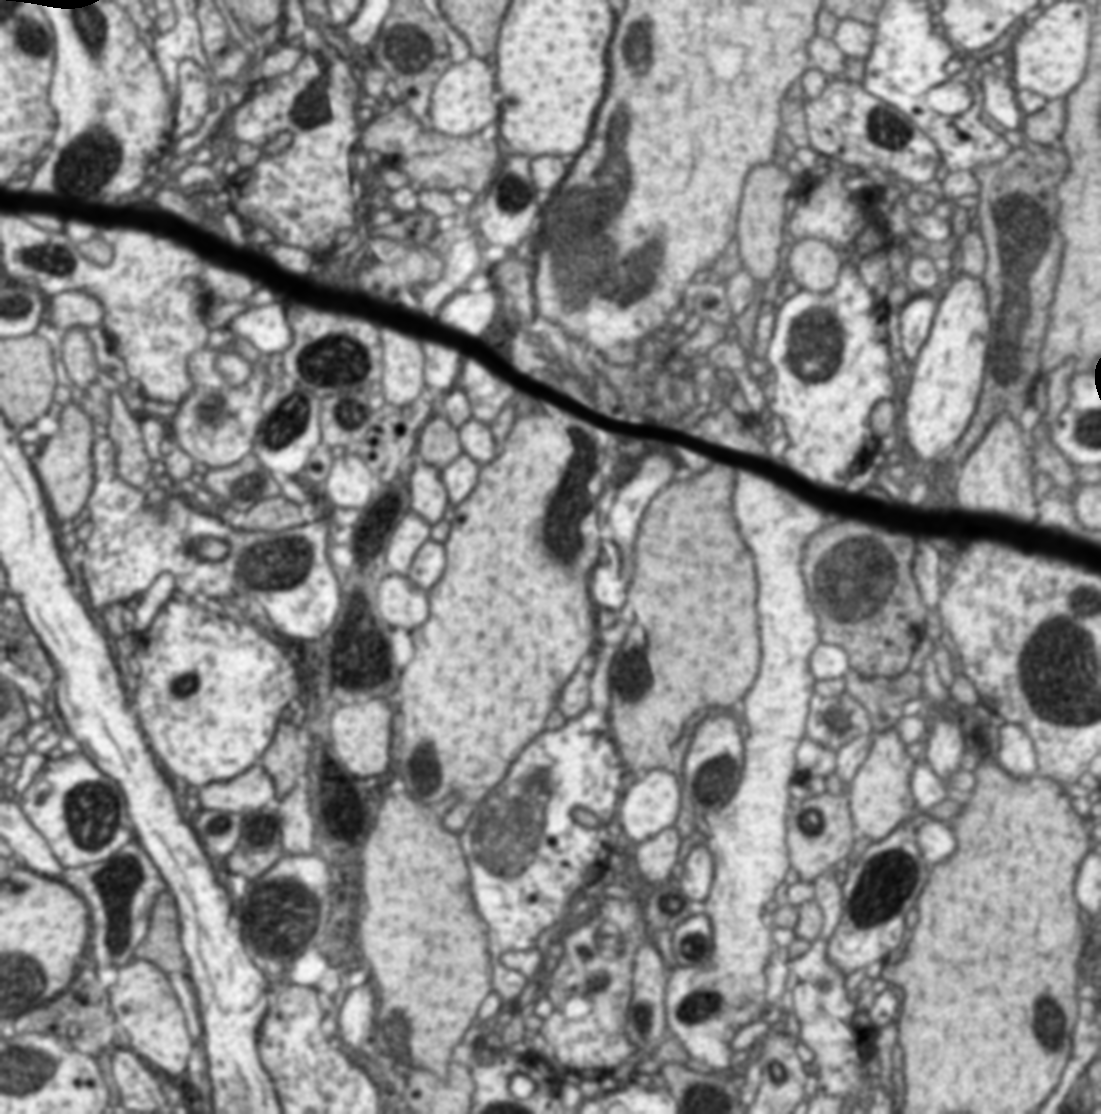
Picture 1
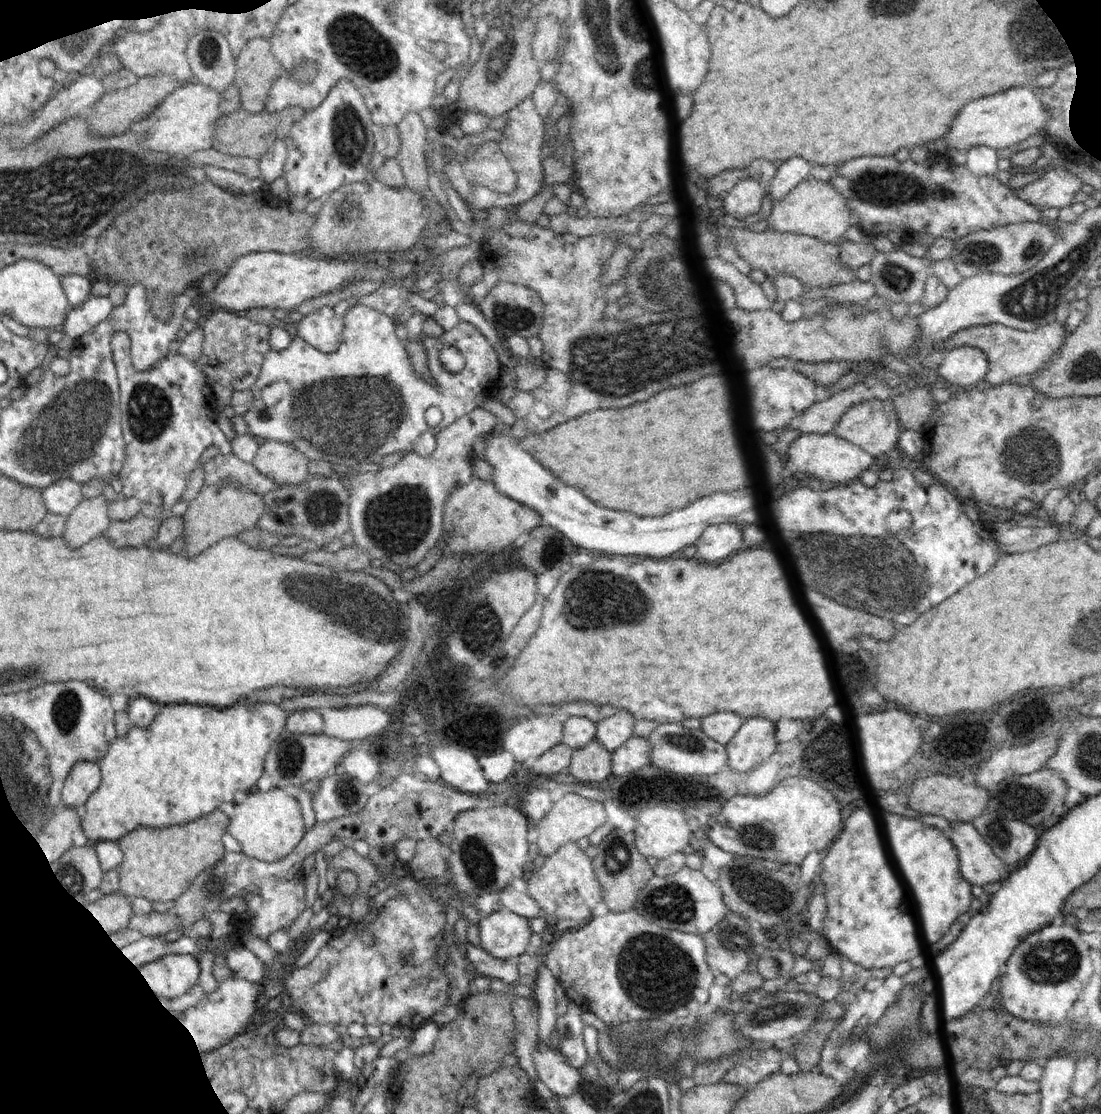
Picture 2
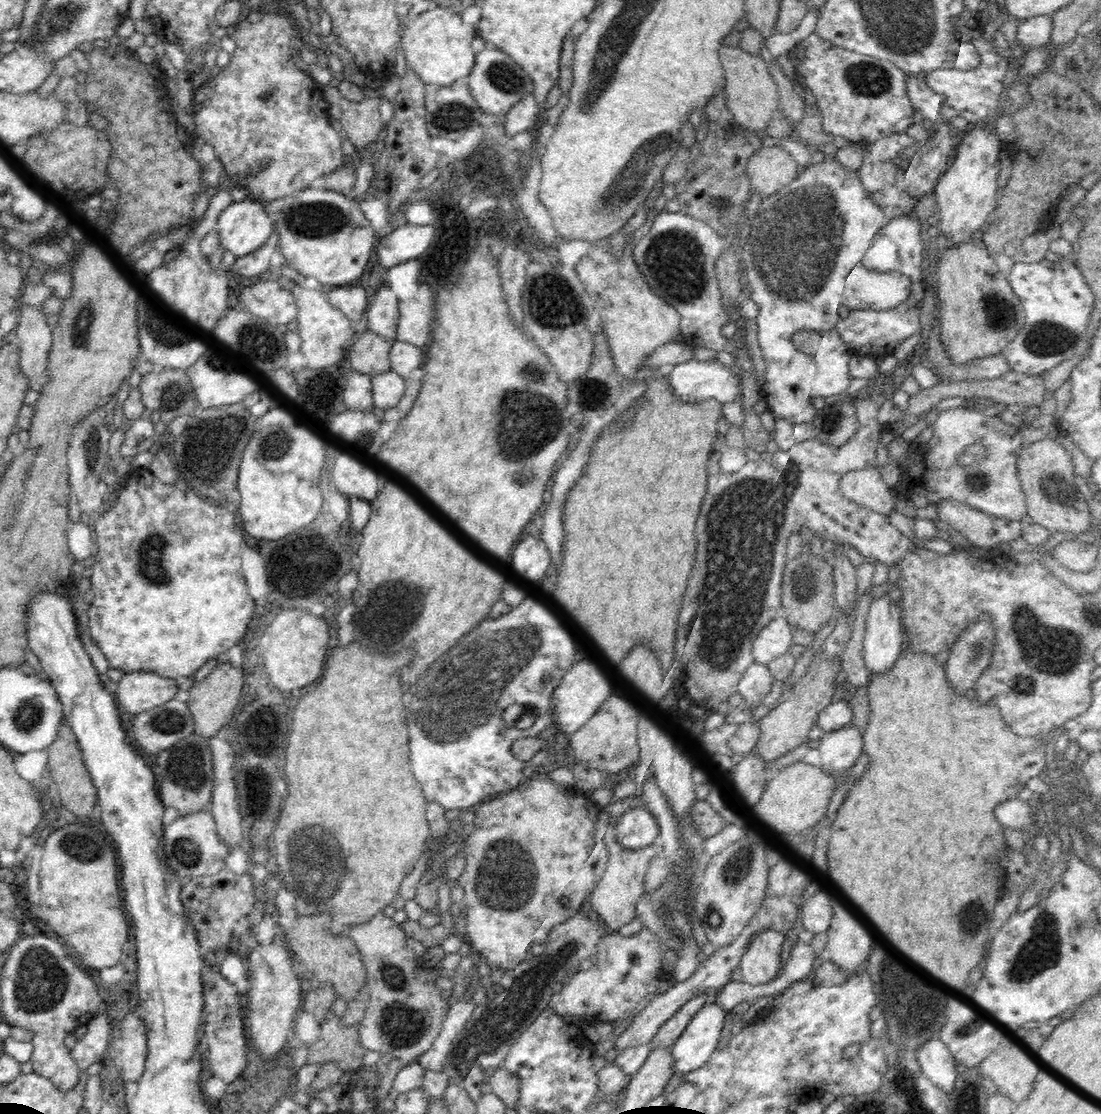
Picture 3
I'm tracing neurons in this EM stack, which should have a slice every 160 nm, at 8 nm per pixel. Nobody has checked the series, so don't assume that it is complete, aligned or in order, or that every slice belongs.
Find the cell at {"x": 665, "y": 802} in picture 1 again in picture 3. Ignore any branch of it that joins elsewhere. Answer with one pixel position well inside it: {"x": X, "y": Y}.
{"x": 588, "y": 683}

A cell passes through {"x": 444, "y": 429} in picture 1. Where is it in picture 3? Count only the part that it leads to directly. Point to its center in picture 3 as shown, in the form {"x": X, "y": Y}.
{"x": 370, "y": 355}

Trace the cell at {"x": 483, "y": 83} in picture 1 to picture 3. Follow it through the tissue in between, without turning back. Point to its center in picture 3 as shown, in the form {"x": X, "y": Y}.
{"x": 438, "y": 46}

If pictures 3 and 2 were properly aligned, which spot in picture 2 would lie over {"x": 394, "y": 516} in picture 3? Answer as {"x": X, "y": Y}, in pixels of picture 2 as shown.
{"x": 768, "y": 697}

